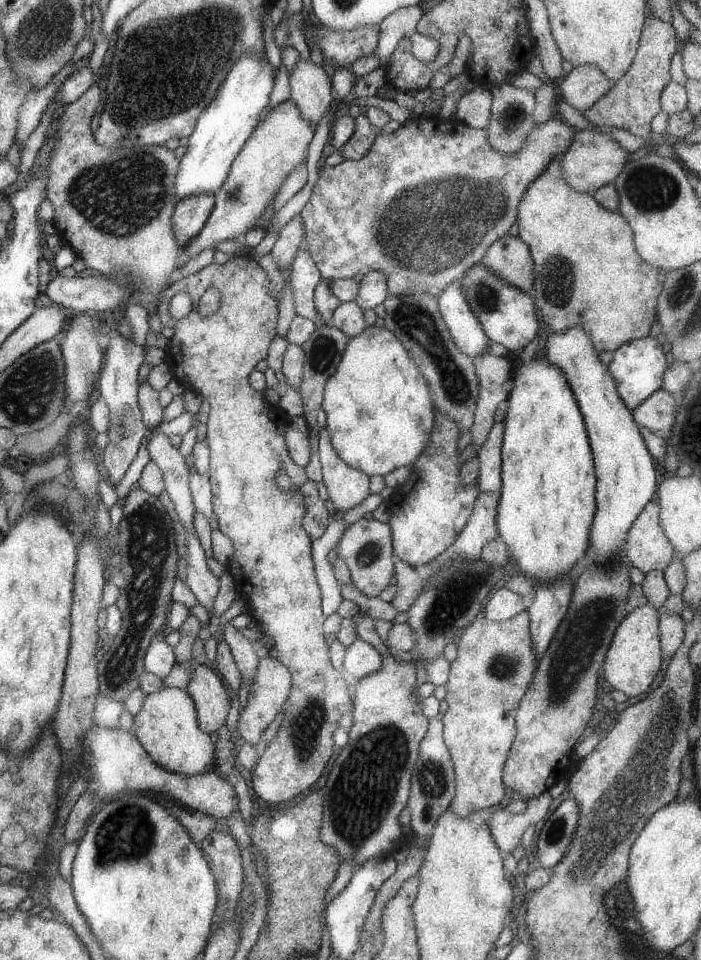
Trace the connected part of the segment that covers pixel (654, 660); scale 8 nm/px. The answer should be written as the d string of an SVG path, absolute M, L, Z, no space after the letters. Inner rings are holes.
M648 604L629 609L614 630L602 662L607 684L625 696L641 696L653 682L662 659L658 629L658 610Z

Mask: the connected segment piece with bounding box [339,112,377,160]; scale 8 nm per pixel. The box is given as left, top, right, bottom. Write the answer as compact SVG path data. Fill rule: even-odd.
M361 112L354 119L353 134L341 145L339 152L344 160L357 160L364 157L377 135L377 129L371 126L365 113Z

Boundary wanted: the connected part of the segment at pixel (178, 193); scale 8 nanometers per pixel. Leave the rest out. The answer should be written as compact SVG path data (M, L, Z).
M241 55L229 69L212 101L200 112L174 178L176 202L201 193L213 193L225 180L232 160L256 127L259 113L268 105L274 71L265 57Z

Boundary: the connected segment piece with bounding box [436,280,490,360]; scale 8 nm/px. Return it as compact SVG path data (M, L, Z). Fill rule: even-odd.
M459 280L450 282L436 299L441 318L458 350L471 360L487 351L490 342L469 308Z

